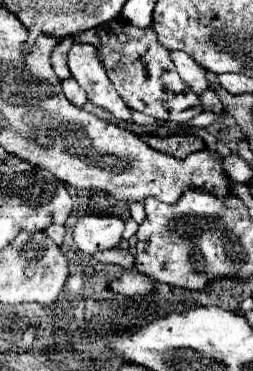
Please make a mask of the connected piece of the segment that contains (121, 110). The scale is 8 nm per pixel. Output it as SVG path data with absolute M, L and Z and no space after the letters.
M74 42L72 48L70 48L70 52L68 52L68 66L70 66L72 76L86 90L88 100L92 104L108 110L110 114L114 114L120 120L132 122L130 108L118 96L118 92L114 90L112 82L106 76L106 68L100 62L100 58L98 58L96 52L98 50L92 44Z

